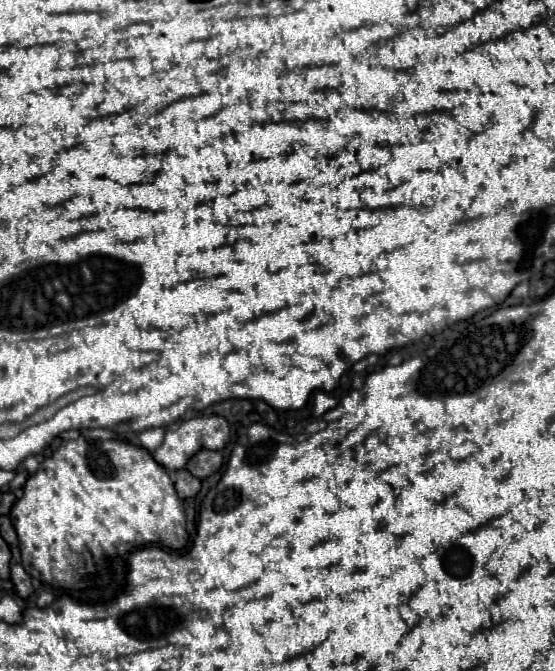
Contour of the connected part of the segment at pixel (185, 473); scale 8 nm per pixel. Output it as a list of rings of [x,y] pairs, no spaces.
[[[181,468],[181,470],[175,470],[175,472],[169,472],[173,476],[173,484],[177,488],[177,494],[179,498],[189,498],[189,496],[195,496],[201,488],[201,480],[197,480],[189,470]]]

